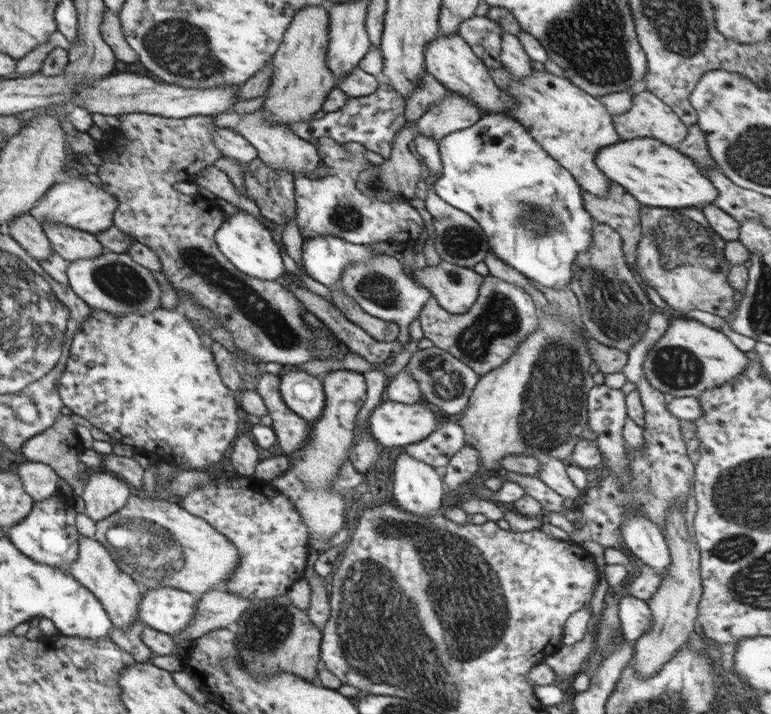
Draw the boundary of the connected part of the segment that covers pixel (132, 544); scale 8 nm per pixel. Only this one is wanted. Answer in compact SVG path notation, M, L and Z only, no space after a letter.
M132 495L125 508L104 520L98 520L95 525L97 532L93 538L108 548L122 571L129 573L134 581L145 588L168 586L200 596L226 585L241 562L240 551L224 533L215 529L205 518L193 516L178 503Z

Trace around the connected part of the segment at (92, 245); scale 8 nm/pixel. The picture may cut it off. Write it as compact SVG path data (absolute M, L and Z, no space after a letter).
M46 222L42 224L53 250L64 260L69 263L76 260L88 260L88 258L97 258L106 251L101 241L98 241L93 234L63 225L46 224Z

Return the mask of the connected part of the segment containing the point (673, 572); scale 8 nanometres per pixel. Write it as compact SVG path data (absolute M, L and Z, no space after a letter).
M673 505L669 509L671 514L665 520L667 522L666 532L663 533L668 549L670 549L672 565L669 574L661 580L658 592L647 601L652 611L652 626L646 634L642 634L634 642L635 651L630 663L640 678L654 676L664 663L674 658L674 654L688 643L693 634L694 624L697 624L698 604L702 594L701 571L699 570L701 558L697 544L688 534L686 520L677 509L678 505Z

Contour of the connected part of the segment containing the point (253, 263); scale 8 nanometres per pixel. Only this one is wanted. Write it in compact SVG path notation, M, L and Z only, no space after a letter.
M240 209L240 212L226 218L222 225L216 237L218 248L243 273L254 278L260 278L260 280L274 281L286 273L280 247L273 240L270 230L256 220L252 214L246 211L242 212Z

